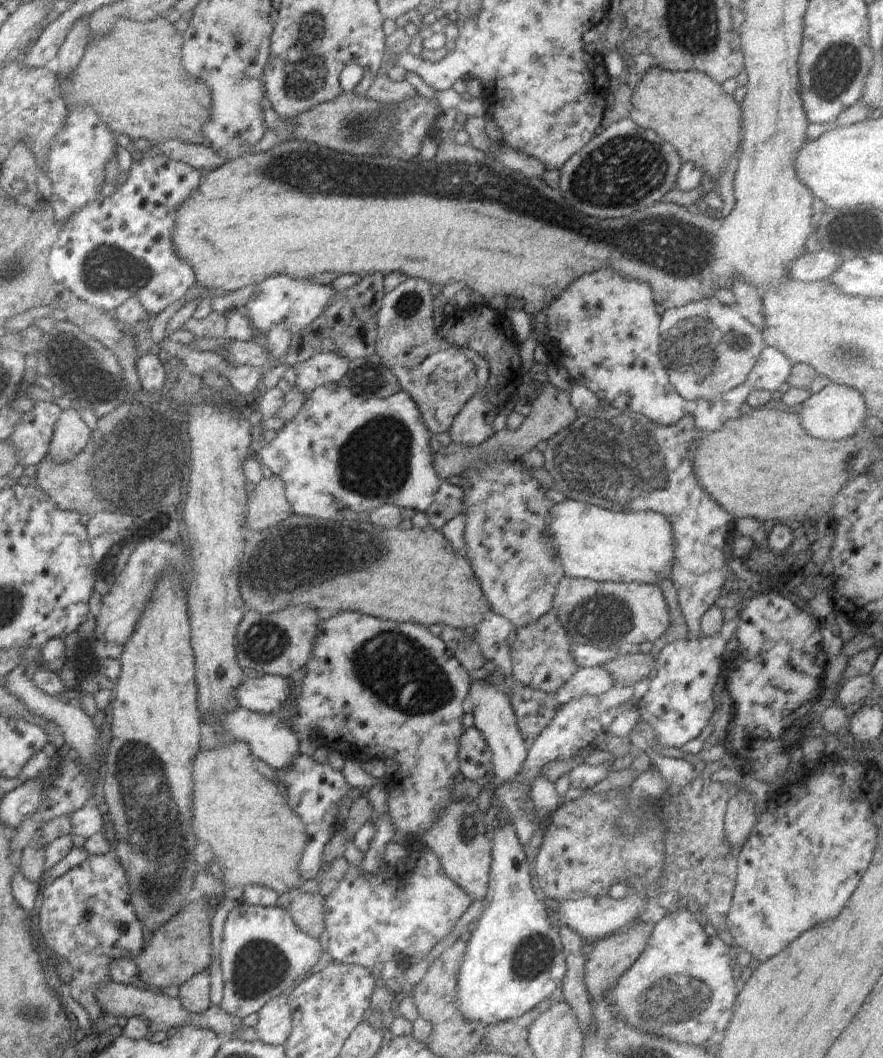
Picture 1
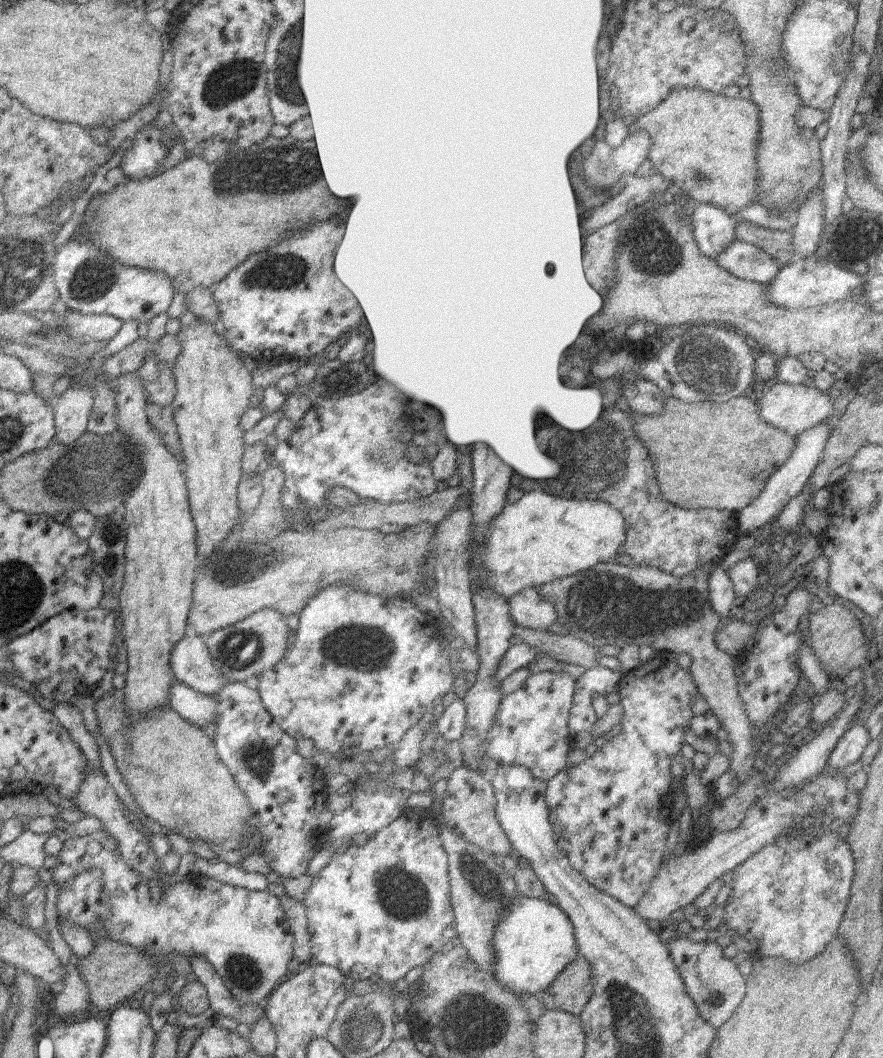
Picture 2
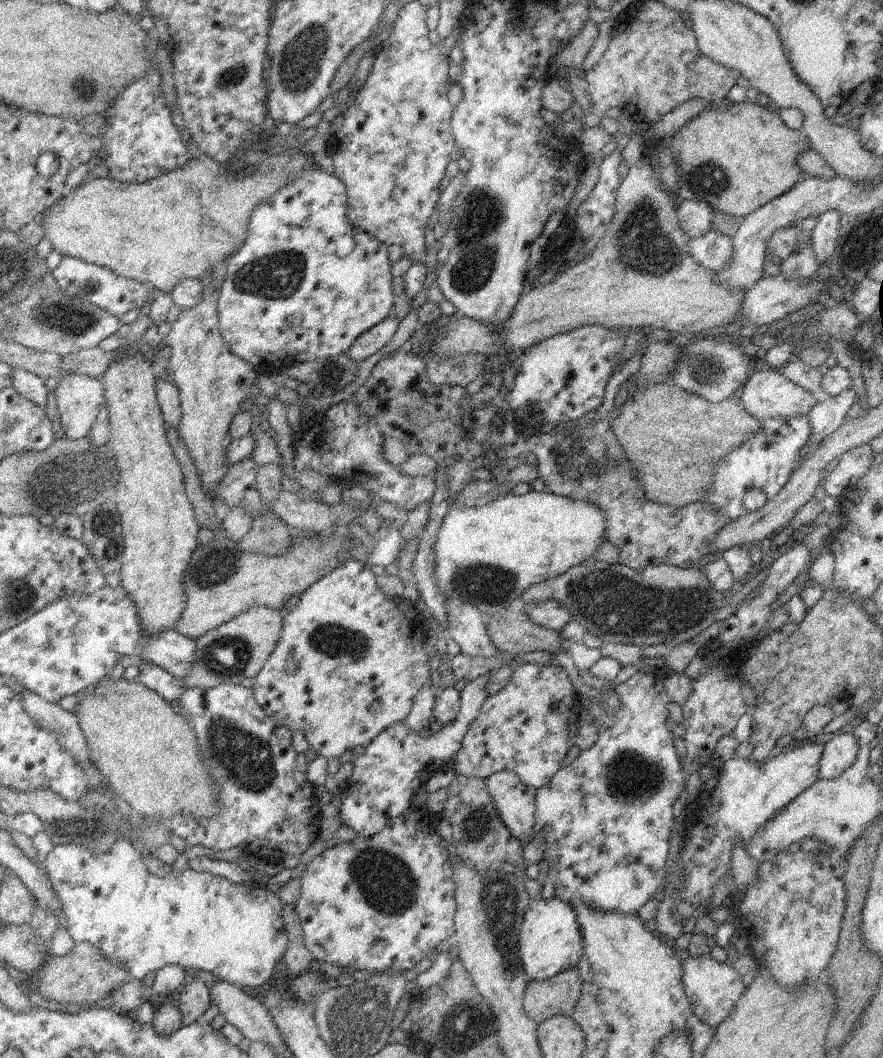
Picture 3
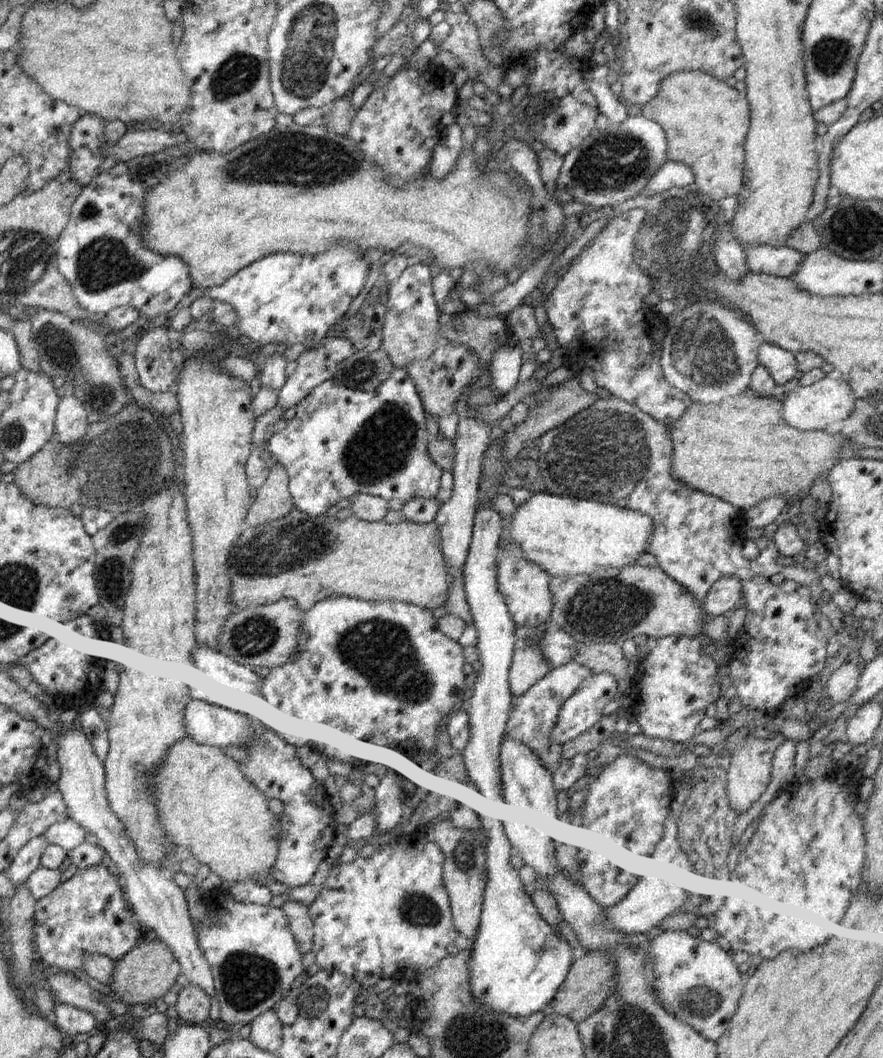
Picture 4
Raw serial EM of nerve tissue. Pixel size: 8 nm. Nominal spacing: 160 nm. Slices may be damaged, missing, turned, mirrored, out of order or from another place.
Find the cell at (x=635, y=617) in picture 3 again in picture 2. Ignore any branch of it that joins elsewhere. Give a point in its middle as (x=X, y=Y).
(x=611, y=604)

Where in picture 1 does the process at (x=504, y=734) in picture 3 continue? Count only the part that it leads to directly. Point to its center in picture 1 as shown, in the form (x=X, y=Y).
(x=593, y=682)

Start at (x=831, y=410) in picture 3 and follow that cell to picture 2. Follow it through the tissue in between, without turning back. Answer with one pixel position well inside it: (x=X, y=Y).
(x=788, y=482)

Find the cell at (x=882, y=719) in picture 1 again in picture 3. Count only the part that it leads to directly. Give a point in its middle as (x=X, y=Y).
(x=837, y=756)

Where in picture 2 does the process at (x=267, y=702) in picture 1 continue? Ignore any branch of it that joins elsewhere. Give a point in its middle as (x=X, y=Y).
(x=191, y=662)

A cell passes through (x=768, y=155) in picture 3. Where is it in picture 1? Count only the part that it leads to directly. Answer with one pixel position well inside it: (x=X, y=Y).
(x=703, y=123)

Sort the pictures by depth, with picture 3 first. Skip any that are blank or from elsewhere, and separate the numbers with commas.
3, 2, 4, 1

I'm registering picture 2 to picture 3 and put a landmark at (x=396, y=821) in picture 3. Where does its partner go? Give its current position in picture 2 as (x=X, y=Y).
(x=396, y=821)

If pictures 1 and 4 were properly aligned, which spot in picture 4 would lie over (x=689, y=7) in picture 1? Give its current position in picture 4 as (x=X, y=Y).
(x=692, y=0)

